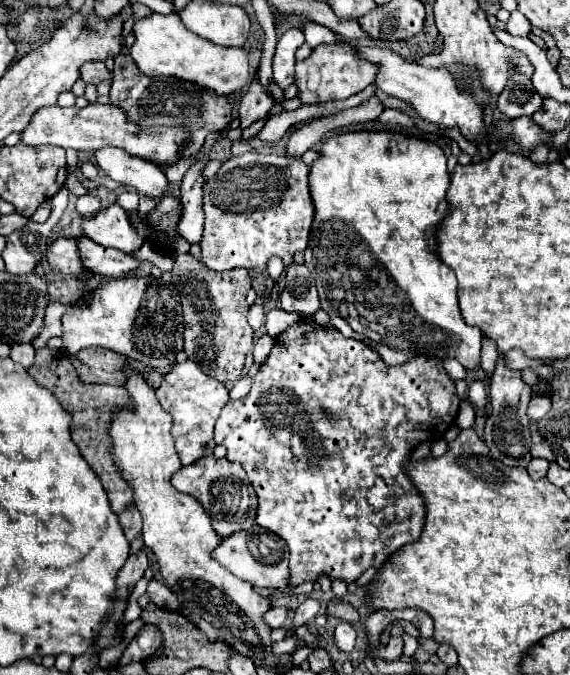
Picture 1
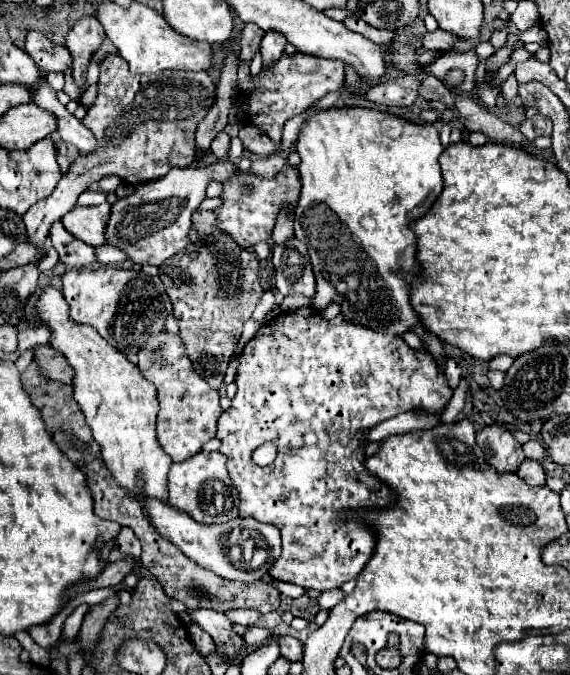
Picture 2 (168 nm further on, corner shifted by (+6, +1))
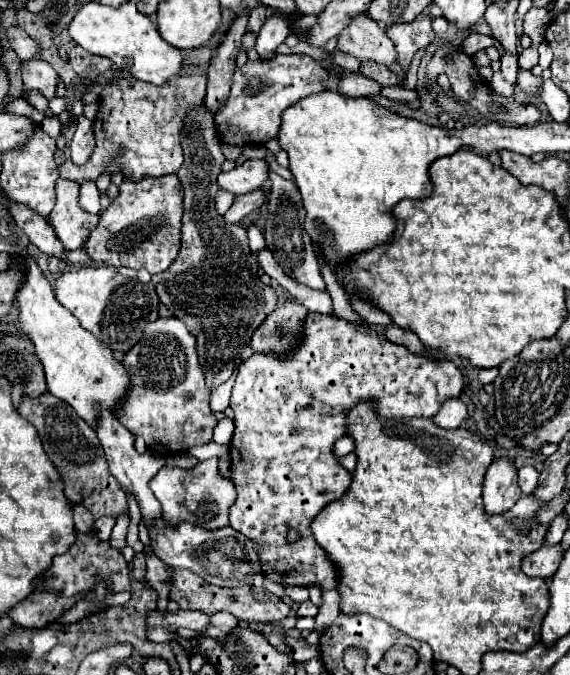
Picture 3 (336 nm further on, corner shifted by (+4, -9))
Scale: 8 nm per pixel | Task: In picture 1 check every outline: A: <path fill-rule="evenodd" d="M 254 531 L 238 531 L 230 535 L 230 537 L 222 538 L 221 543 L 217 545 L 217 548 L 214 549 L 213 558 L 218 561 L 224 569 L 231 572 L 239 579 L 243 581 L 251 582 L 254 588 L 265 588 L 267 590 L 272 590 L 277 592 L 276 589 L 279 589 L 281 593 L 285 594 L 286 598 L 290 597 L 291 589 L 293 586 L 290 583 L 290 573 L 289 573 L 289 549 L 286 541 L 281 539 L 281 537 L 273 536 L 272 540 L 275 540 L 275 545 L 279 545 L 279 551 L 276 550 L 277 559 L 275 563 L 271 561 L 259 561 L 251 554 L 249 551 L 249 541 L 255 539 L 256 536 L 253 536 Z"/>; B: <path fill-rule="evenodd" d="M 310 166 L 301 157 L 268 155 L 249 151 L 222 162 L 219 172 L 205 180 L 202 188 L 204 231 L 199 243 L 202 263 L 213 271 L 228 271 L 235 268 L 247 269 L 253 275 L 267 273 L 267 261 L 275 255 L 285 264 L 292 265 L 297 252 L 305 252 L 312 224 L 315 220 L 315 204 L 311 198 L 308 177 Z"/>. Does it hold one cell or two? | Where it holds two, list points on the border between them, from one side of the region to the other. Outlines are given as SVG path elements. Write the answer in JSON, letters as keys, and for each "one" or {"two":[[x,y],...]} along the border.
{"A":"one","B":"one"}

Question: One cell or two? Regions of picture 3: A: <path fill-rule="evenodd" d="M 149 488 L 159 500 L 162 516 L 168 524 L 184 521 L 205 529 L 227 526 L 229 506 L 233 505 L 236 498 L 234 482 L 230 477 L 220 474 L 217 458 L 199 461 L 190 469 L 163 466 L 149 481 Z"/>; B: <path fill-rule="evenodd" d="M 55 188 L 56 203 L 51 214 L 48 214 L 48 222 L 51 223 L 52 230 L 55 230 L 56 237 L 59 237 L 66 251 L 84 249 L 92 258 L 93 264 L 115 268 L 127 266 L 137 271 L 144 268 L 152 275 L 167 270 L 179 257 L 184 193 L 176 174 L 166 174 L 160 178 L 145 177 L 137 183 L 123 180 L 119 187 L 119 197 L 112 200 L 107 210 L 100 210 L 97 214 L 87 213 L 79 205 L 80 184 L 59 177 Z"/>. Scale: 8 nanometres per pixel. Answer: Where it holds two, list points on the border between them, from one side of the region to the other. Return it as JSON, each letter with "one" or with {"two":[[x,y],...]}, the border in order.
{"A":"one","B":{"two":[[98,212],[98,222],[82,245],[83,248]]}}

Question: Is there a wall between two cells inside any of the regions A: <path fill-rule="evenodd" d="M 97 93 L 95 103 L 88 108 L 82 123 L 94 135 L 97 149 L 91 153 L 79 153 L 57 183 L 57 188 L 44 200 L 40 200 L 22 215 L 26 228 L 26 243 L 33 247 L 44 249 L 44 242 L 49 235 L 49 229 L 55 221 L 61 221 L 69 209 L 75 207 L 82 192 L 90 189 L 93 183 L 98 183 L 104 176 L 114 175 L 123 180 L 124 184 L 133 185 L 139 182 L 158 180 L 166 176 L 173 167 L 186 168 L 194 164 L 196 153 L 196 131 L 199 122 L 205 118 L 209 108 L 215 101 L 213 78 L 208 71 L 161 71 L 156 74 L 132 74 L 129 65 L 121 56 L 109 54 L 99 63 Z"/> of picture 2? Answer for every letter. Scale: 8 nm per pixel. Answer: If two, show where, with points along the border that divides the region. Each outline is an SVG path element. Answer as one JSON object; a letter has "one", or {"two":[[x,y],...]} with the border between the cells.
{"A":"one"}

